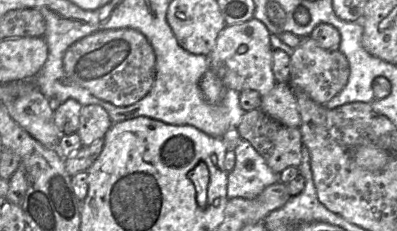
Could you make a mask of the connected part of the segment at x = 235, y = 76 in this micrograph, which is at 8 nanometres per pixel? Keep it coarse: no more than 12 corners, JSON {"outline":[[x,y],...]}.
{"outline":[[227,24],[209,55],[226,88],[264,96],[277,82],[270,32]]}

